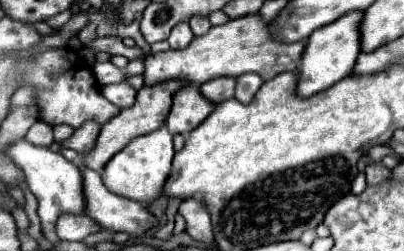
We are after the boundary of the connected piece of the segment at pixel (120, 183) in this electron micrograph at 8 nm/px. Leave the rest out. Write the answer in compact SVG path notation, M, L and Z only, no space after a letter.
M158 129L154 133L136 137L134 141L130 141L120 153L116 153L116 157L112 157L104 171L102 171L102 179L104 185L122 197L140 201L140 203L152 203L156 199L162 197L164 193L164 183L170 177L172 171L172 157L174 157L174 147L172 147L172 135L168 133L168 129Z

